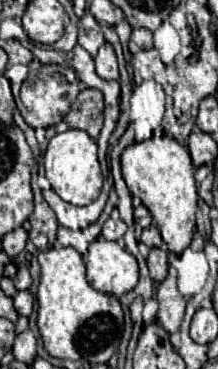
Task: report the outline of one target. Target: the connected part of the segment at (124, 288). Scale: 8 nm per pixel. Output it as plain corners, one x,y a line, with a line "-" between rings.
101,237
95,239
89,245
85,263
87,281
99,291
121,297
137,285
137,259
127,253
117,241
107,241

